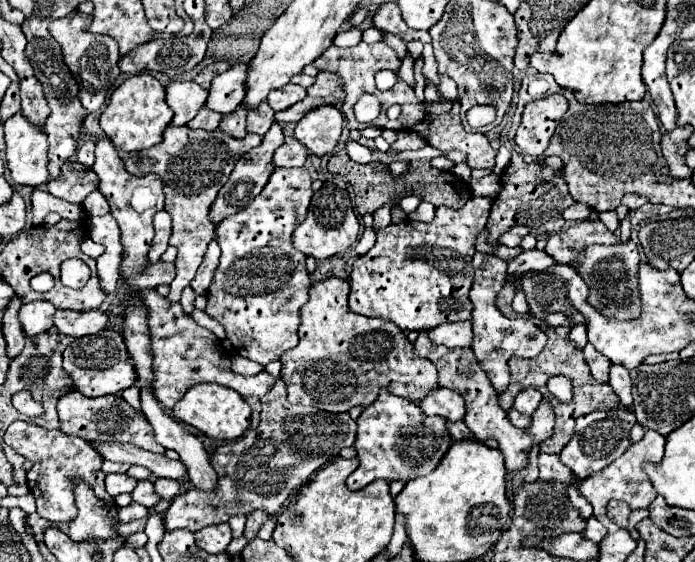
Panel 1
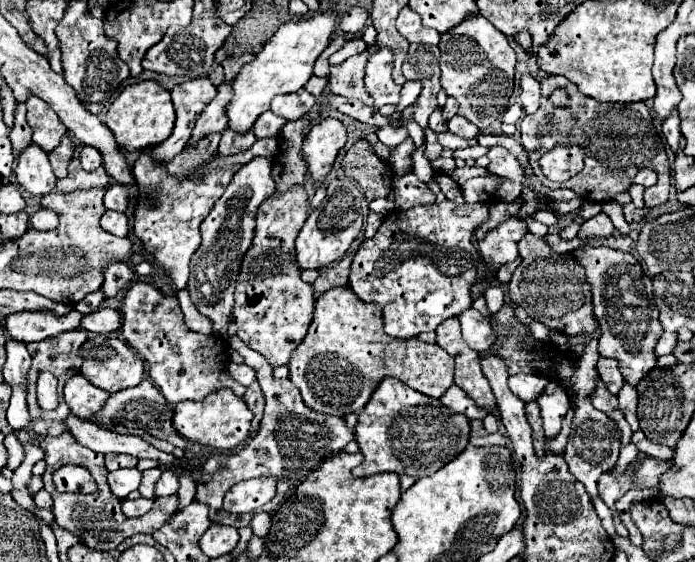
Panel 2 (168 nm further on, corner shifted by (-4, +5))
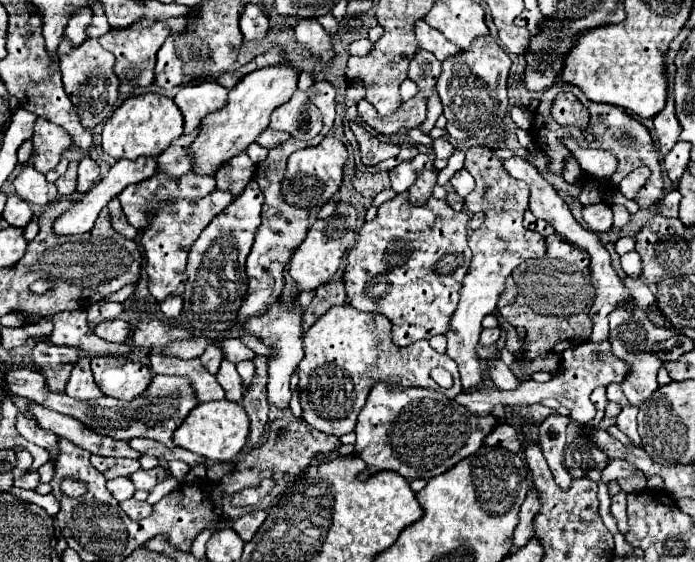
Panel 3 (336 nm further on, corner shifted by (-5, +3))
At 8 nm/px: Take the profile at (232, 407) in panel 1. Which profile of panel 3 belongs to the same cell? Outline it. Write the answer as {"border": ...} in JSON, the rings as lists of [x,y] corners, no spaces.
{"border":[[[222,399],[222,401],[210,401],[210,403],[198,403],[188,417],[182,421],[182,425],[174,431],[174,443],[182,449],[188,449],[192,453],[198,453],[212,461],[232,461],[242,447],[246,445],[250,429],[250,419],[246,417],[246,411],[242,405]]]}

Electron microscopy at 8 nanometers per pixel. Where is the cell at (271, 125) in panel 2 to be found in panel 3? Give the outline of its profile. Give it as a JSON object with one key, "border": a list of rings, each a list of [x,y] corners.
{"border":[[[264,129],[260,135],[258,135],[258,145],[262,145],[262,147],[268,147],[268,149],[272,149],[272,147],[276,147],[276,145],[280,145],[280,143],[284,143],[286,139],[288,139],[290,135],[288,133],[282,133],[282,131],[276,131],[276,129]]]}

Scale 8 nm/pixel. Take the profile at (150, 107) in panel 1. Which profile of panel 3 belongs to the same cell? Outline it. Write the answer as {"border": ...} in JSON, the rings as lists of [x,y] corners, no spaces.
{"border":[[[158,93],[128,97],[104,123],[102,149],[114,159],[136,159],[142,155],[160,155],[182,135],[182,113],[176,103]]]}

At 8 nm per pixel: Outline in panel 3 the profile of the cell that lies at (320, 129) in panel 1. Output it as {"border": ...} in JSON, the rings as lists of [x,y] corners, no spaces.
{"border":[[[326,135],[316,147],[306,147],[290,155],[286,179],[282,183],[282,195],[290,205],[322,207],[342,183],[342,167],[346,163],[346,145],[332,135]]]}

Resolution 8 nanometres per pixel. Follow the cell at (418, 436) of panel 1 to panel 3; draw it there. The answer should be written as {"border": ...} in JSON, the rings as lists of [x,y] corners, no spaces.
{"border":[[[376,383],[368,395],[366,405],[362,407],[356,423],[356,455],[362,457],[368,465],[358,475],[362,481],[378,471],[396,471],[404,479],[432,479],[440,473],[446,473],[458,461],[474,455],[482,445],[484,437],[498,421],[492,415],[476,417],[456,401],[444,397],[432,389],[404,389],[392,387],[388,383]]]}

